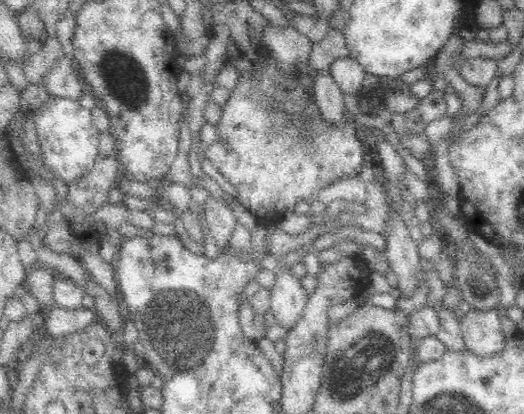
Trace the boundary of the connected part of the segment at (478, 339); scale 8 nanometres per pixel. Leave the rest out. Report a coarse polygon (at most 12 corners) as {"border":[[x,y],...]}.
{"border":[[466,308],[459,319],[464,346],[492,356],[504,348],[503,312]]}

